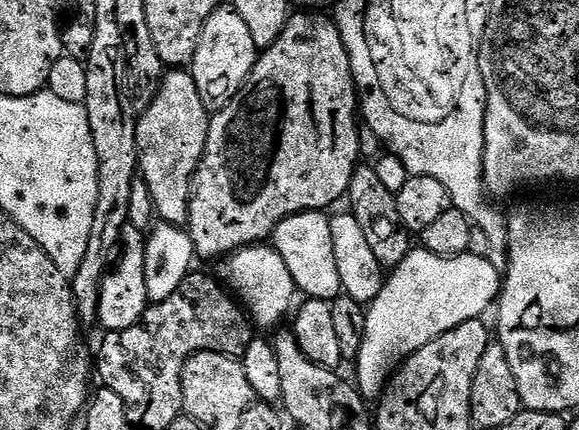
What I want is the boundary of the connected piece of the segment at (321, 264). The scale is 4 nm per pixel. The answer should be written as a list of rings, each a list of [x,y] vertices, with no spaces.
[[[300,211],[297,215],[287,217],[273,230],[271,246],[283,257],[283,265],[287,265],[287,273],[291,273],[293,286],[302,296],[310,299],[334,300],[342,294],[339,281],[339,268],[335,265],[335,245],[331,245],[330,216],[325,211]]]

